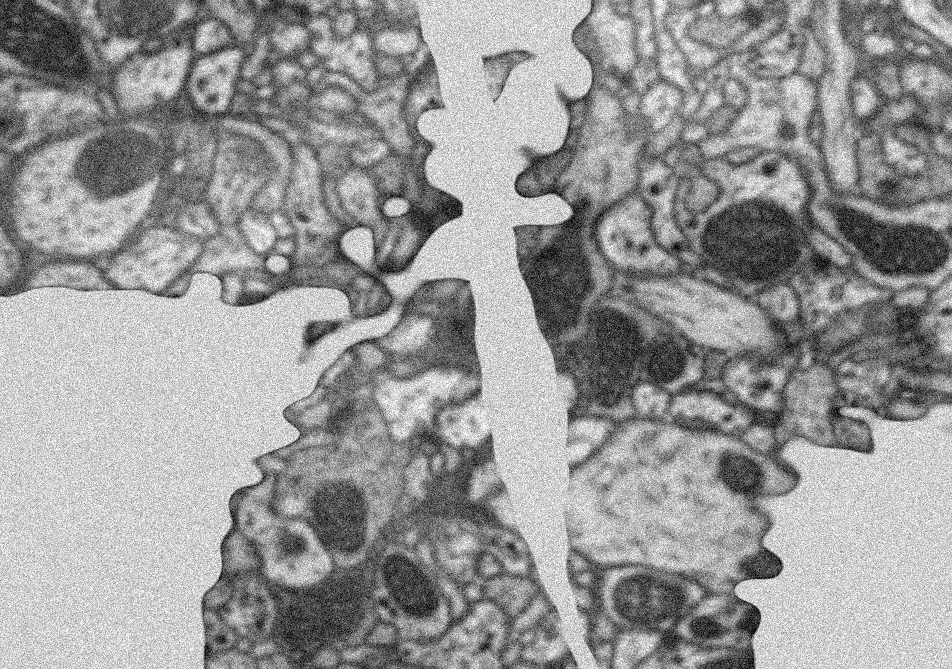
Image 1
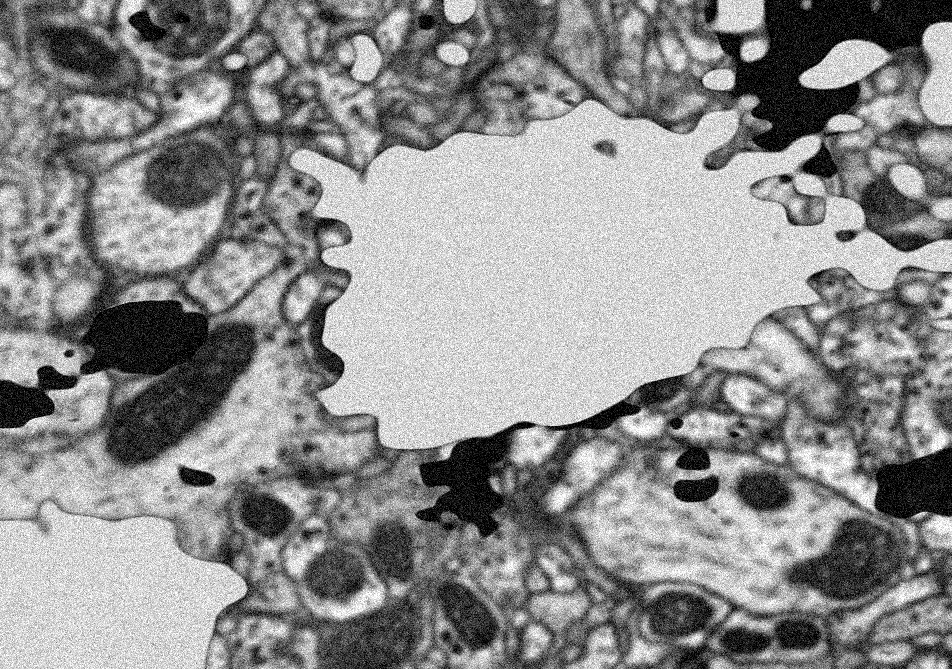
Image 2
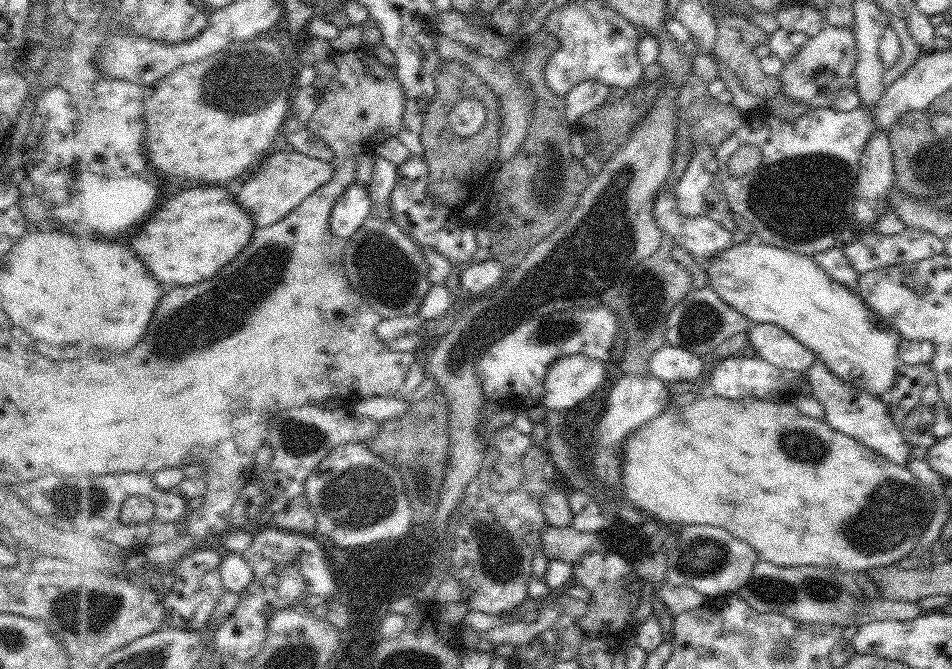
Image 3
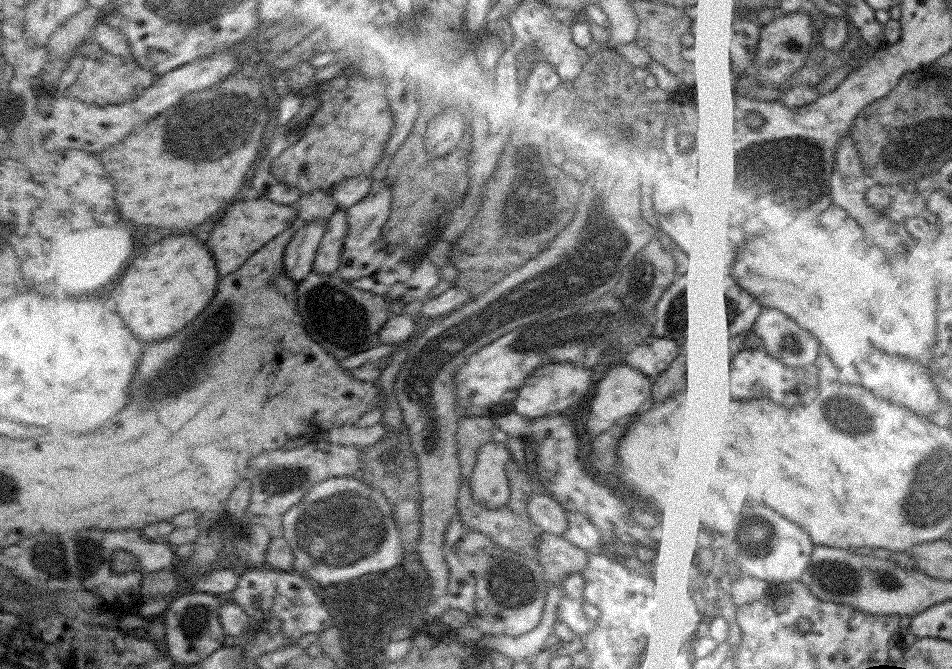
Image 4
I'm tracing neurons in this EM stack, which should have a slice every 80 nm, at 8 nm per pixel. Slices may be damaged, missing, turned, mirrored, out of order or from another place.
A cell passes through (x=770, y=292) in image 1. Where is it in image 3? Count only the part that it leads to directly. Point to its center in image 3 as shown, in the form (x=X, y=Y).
(x=833, y=261)

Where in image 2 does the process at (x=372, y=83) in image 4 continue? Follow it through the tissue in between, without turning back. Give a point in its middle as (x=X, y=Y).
(x=241, y=407)

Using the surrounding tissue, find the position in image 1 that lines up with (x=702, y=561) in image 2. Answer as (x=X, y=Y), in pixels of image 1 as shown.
(x=683, y=546)

